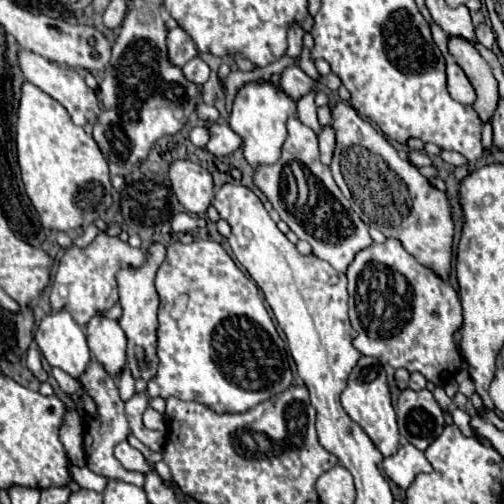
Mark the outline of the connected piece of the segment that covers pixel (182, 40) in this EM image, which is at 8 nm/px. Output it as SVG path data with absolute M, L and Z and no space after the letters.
M177 26L167 34L167 54L169 62L181 68L183 64L187 64L191 58L197 56L197 48L191 36L187 36L187 32L183 32L183 28Z

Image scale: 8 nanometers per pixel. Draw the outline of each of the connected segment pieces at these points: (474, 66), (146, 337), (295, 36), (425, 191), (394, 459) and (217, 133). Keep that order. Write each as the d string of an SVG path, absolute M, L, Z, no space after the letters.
M449 36L447 48L449 48L449 54L455 58L455 62L463 68L465 76L469 78L469 82L473 84L473 88L477 92L477 100L473 104L475 112L479 112L479 118L483 122L489 122L495 112L497 100L499 100L497 80L491 74L489 64L481 58L481 54L475 50L475 46L471 42L467 42L465 38Z
M153 242L147 248L147 260L139 268L123 268L117 272L117 286L119 286L119 298L123 316L119 318L119 324L127 336L127 366L133 372L133 378L151 380L155 376L155 368L159 358L155 356L155 328L157 328L157 308L159 308L159 296L155 290L155 272L165 260L165 246L159 242Z
M293 26L291 32L289 32L289 48L287 48L287 54L295 60L299 60L301 56L301 50L303 50L303 28L301 26Z
M337 104L333 106L333 122L331 126L337 132L337 146L331 162L331 172L335 178L335 184L343 192L343 196L351 202L353 210L361 214L361 220L381 230L387 238L397 238L403 242L407 252L411 252L421 264L435 270L439 276L447 278L451 272L451 246L453 246L453 220L451 220L451 208L447 202L445 192L433 188L425 176L419 174L415 166L411 166L407 160L401 160L397 150L385 140L383 134L379 134L367 120L363 120L351 106Z
M403 442L401 448L399 448L399 452L393 454L393 456L389 456L389 458L385 458L379 464L379 468L381 468L381 472L385 476L389 476L403 490L407 490L411 486L411 482L415 480L417 474L433 470L433 466L425 458L425 454L419 452L409 442Z
M211 124L209 126L209 142L205 144L205 150L213 156L229 156L239 148L241 140L239 136L235 136L235 132L231 132L229 124Z

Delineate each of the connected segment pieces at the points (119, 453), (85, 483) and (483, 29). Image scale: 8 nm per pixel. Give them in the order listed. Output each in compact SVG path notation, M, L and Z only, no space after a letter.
M127 440L121 442L121 444L115 448L115 458L117 458L127 470L135 470L135 472L141 472L141 474L149 474L149 472L153 470L153 464L149 464L149 462L145 460L145 456L143 456L137 448L129 446Z
M87 466L70 467L72 479L83 489L95 490L95 492L103 492L109 478L103 478L95 472L91 472Z
M479 24L479 26L475 28L475 36L477 36L477 40L479 40L483 46L487 46L487 48L493 48L493 46L495 46L493 30L491 30L487 24Z

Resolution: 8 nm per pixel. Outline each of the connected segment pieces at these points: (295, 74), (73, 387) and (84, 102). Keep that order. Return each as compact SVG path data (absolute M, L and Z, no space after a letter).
M299 66L288 67L283 74L281 74L281 86L283 92L291 98L291 100L299 100L301 92L311 92L317 86L317 80L313 80L311 76L303 74L303 70Z
M52 367L51 371L59 387L66 394L73 395L80 388L80 383L61 369Z
M19 50L19 52L17 52L17 60L19 60L19 68L21 68L23 76L25 76L31 84L39 86L45 94L49 94L51 98L55 98L57 102L61 102L61 104L65 106L65 110L69 112L71 120L73 120L77 126L83 126L85 122L91 122L91 124L93 124L93 122L97 120L97 116L99 116L99 102L97 102L95 90L91 90L91 88L85 84L83 76L81 76L79 72L75 72L75 70L71 70L71 68L65 68L65 66L59 66L59 64L55 64L55 62L43 58L43 56L39 56L39 54L33 54L33 52L29 52L29 50Z

